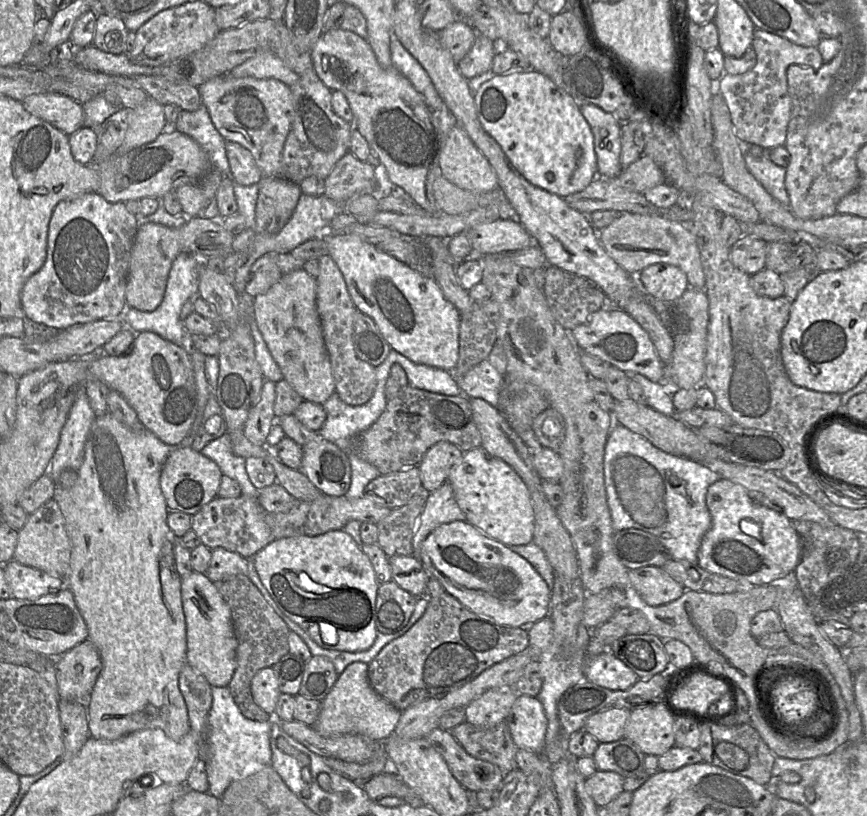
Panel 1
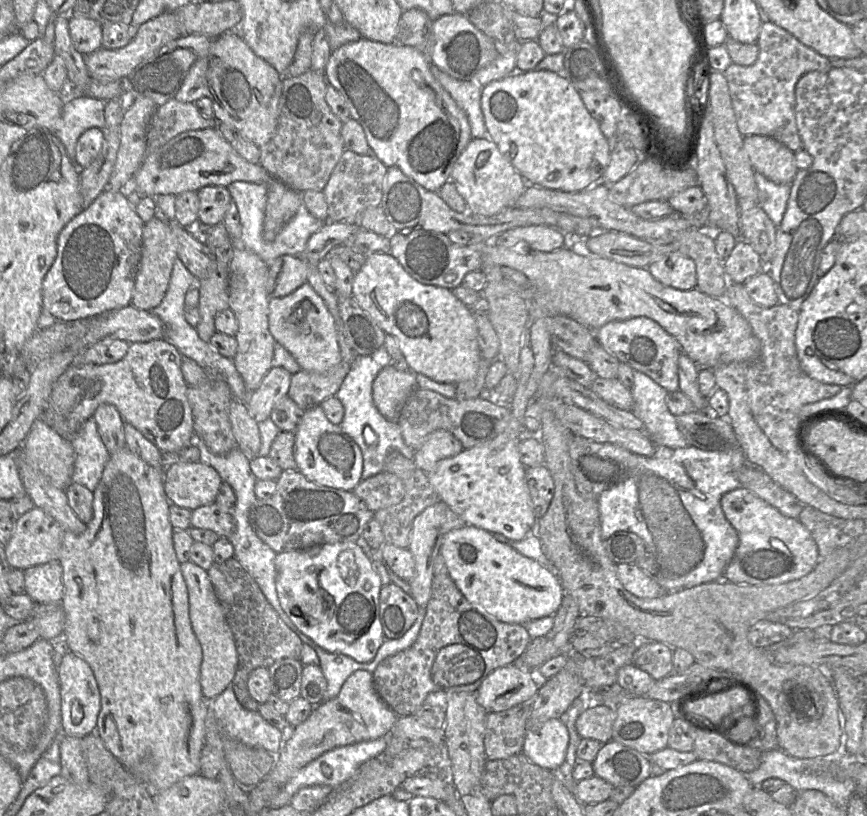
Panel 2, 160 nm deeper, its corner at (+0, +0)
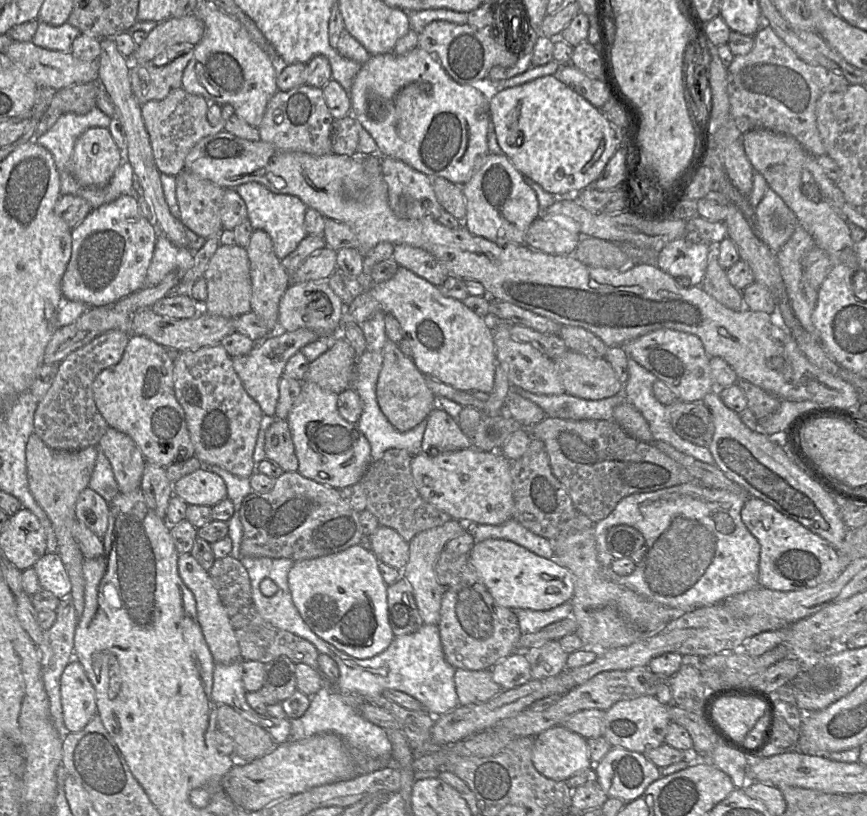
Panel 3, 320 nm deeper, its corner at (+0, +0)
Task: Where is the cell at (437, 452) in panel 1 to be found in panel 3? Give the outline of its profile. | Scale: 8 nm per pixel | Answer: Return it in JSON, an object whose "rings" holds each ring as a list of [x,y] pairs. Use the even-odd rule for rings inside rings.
{"rings":[[[434,408],[431,411],[427,417],[421,452],[436,456],[442,451],[467,449],[470,446],[469,438],[455,418],[442,408]]]}

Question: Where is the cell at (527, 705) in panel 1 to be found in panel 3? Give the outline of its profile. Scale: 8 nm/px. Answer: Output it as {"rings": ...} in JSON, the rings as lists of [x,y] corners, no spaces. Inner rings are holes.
{"rings":[[[562,724],[534,737],[532,762],[539,773],[555,781],[566,781],[595,765],[589,758],[587,740]]]}

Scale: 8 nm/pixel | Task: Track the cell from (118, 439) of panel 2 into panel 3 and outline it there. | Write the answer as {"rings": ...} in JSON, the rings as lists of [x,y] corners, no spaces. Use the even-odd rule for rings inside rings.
{"rings":[[[109,427],[98,447],[112,466],[119,491],[128,493],[139,489],[146,460],[136,443],[127,434]]]}

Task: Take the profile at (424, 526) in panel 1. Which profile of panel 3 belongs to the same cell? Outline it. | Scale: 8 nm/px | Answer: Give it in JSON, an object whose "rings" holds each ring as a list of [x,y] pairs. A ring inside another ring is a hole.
{"rings":[[[451,519],[441,526],[418,533],[408,542],[409,560],[402,570],[402,577],[412,586],[413,596],[425,624],[437,626],[440,620],[442,588],[436,576],[436,560],[449,540],[460,536],[467,530],[471,530],[471,527],[459,520]]]}

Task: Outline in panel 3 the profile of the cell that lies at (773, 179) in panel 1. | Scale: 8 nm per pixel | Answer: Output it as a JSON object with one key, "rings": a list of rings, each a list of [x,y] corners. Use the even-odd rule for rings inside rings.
{"rings":[[[771,188],[766,190],[755,209],[754,233],[772,252],[777,253],[799,226],[798,219]]]}

